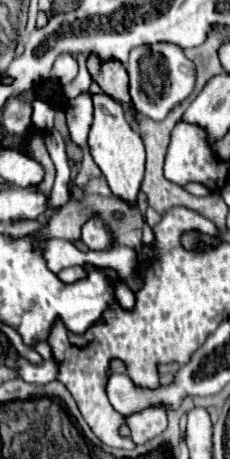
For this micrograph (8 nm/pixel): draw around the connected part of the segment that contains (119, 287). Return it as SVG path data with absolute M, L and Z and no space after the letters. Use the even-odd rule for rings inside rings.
M112 281L112 287L114 287L114 293L116 293L116 301L124 307L124 309L132 309L134 307L134 293L132 289L122 283L122 281Z

